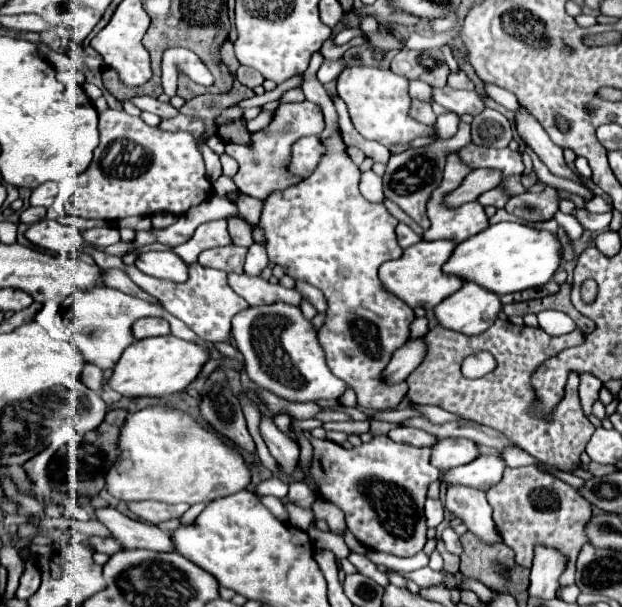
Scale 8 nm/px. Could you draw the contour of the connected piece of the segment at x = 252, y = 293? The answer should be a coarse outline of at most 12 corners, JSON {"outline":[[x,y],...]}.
{"outline":[[229,275],[231,289],[251,307],[289,303],[301,295],[261,277]]}

